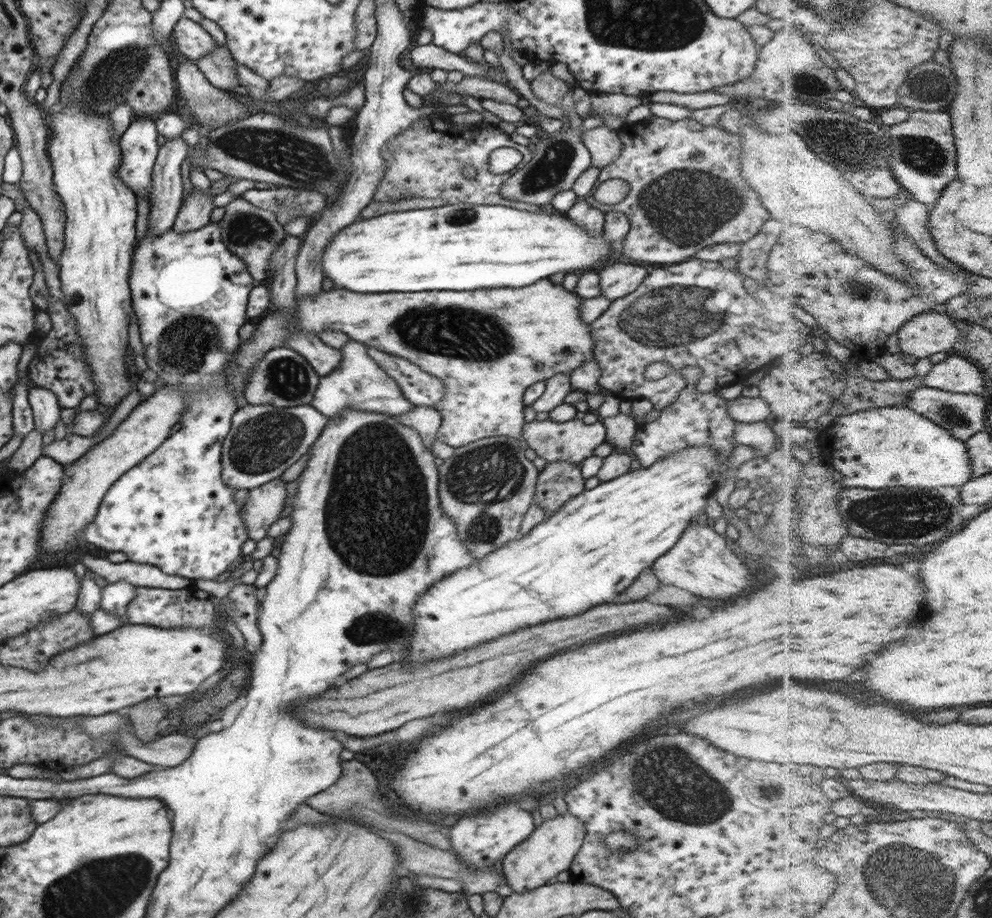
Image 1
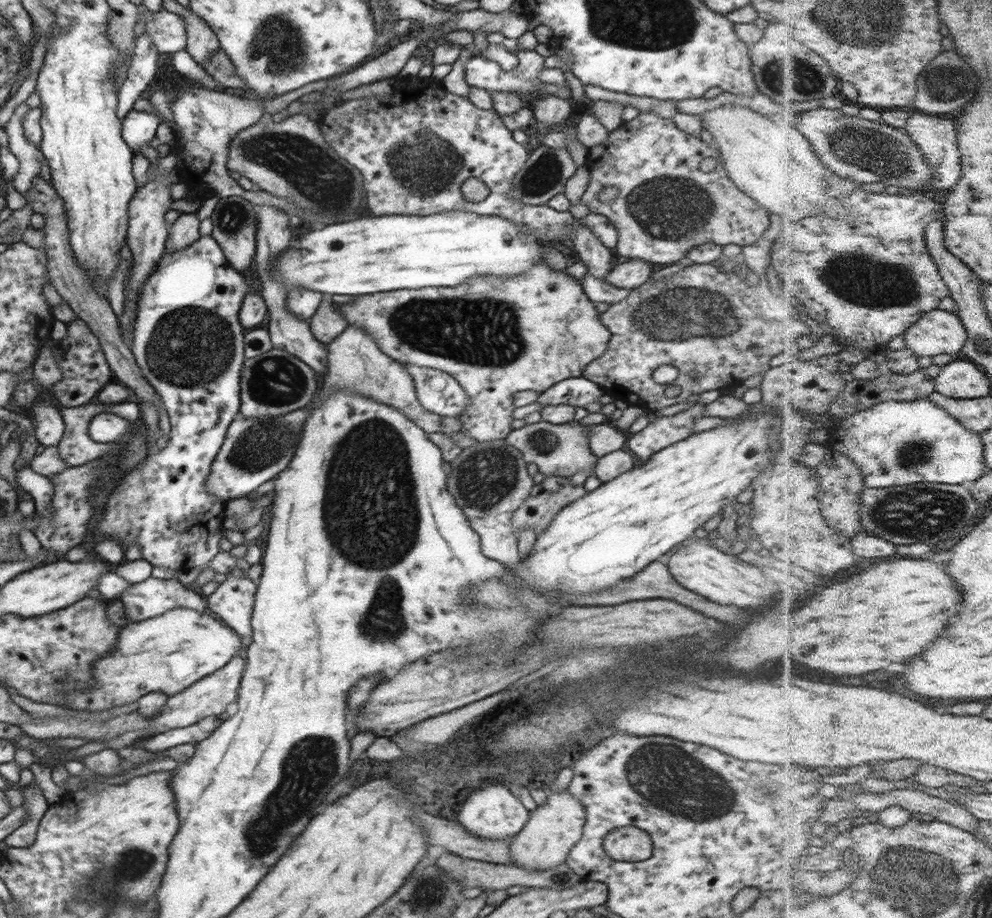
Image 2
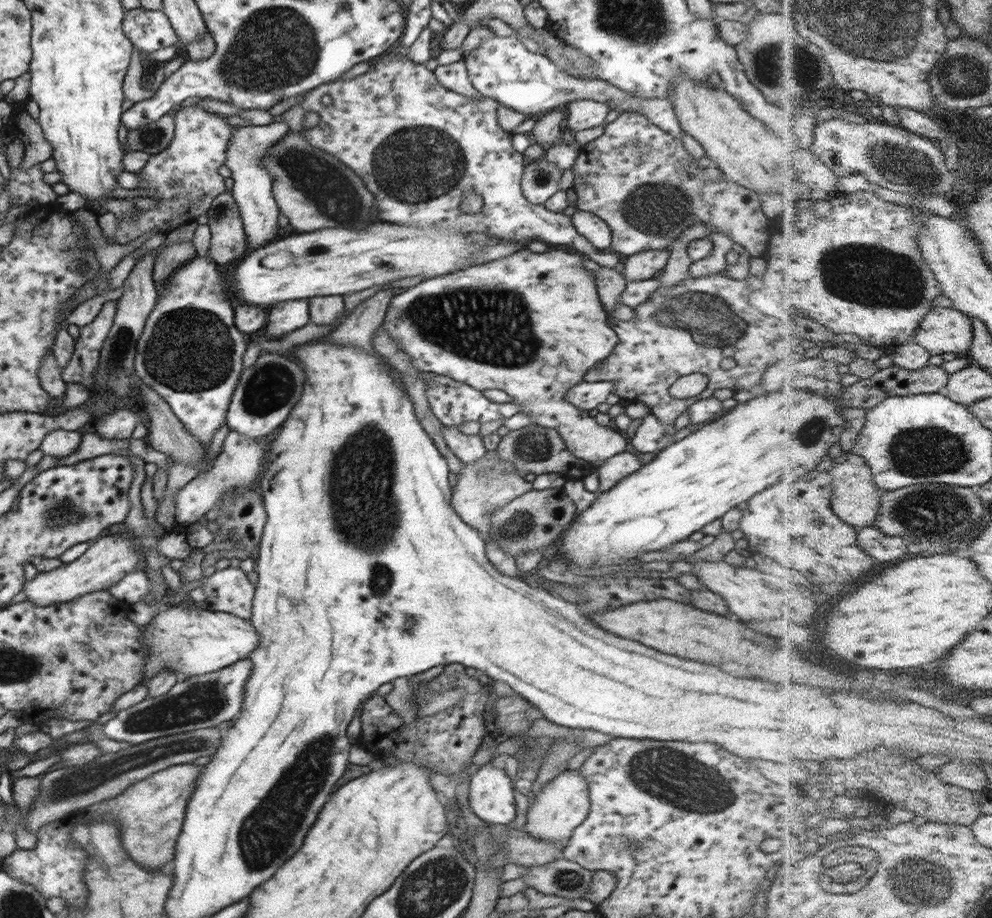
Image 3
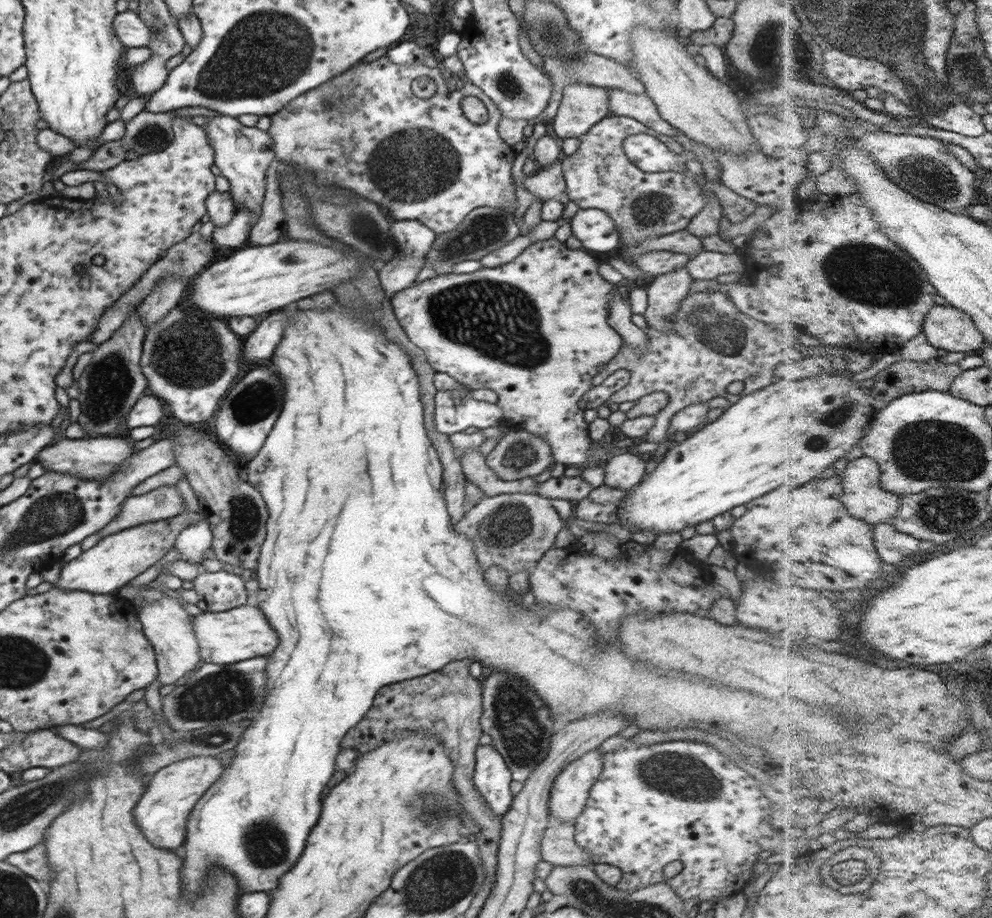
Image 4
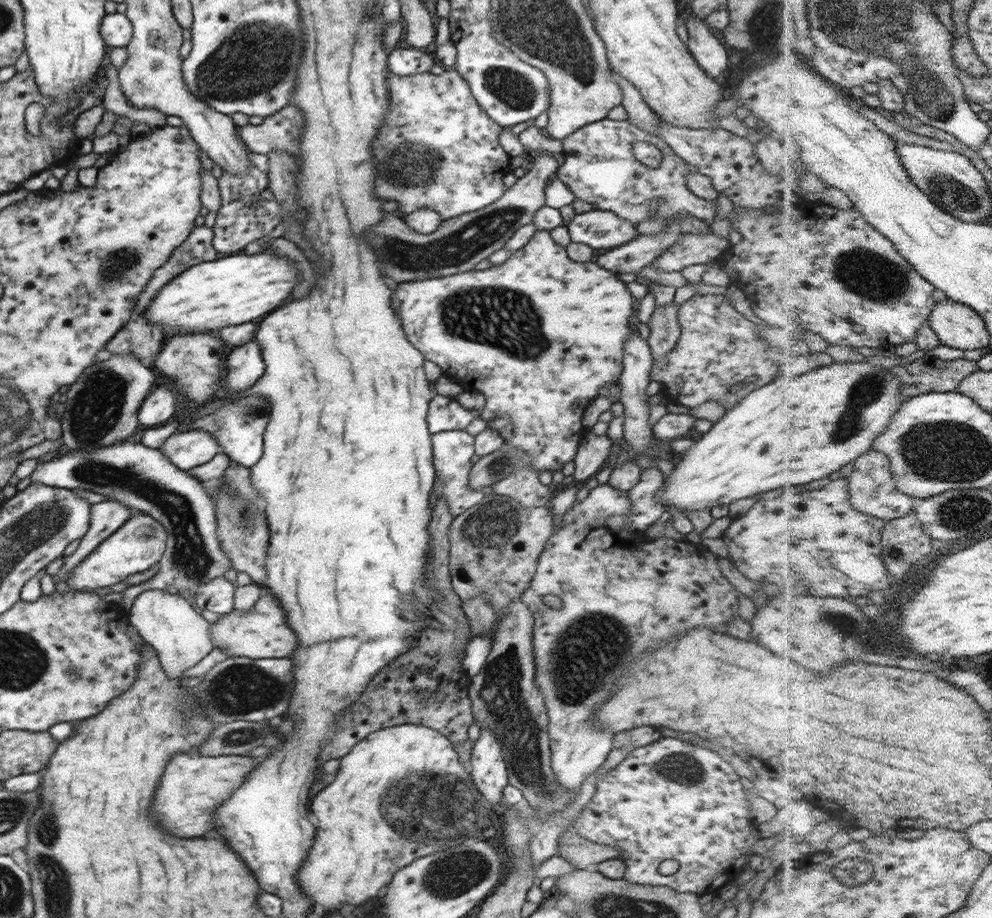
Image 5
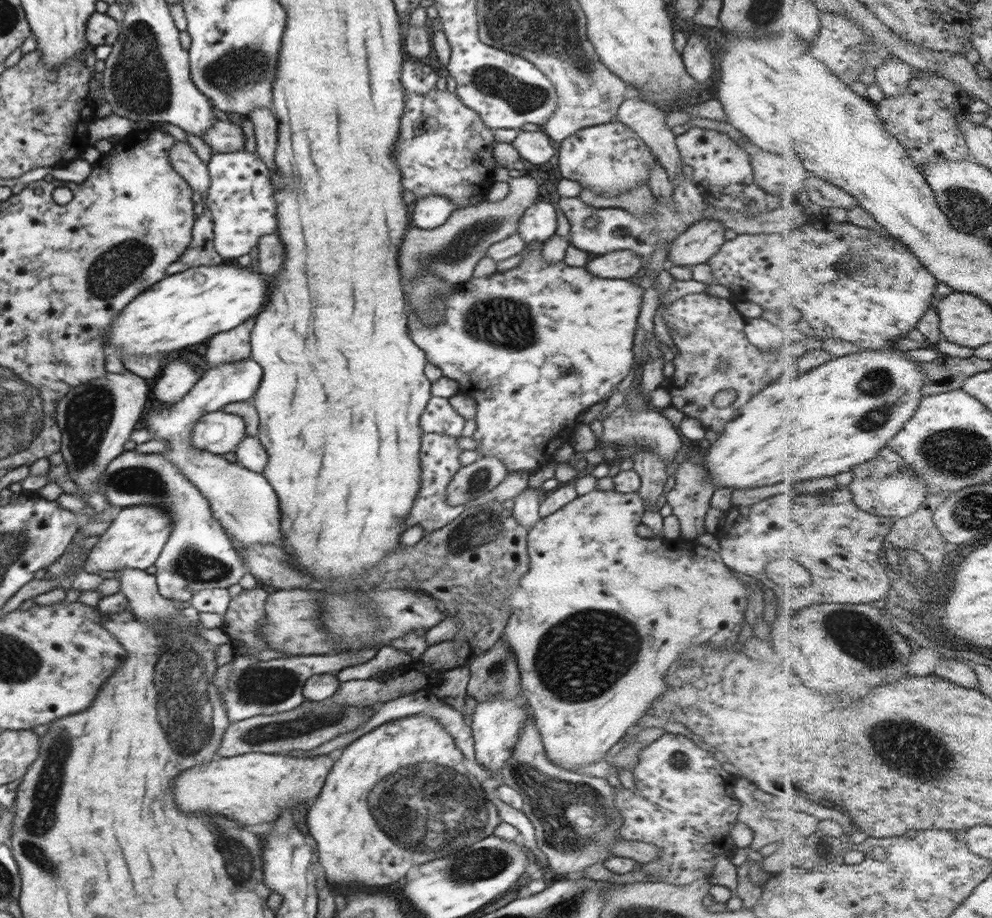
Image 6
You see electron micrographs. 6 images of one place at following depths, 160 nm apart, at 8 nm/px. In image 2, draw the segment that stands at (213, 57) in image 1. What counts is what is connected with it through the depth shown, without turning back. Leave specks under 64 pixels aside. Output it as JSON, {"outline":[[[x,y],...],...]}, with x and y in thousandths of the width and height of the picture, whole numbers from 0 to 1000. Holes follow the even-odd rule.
{"outline":[[[190,10],[190,15],[183,20],[188,24],[188,40],[190,40],[186,53],[195,61],[195,65],[205,73],[222,53],[222,46],[209,24],[198,17],[194,11]]]}

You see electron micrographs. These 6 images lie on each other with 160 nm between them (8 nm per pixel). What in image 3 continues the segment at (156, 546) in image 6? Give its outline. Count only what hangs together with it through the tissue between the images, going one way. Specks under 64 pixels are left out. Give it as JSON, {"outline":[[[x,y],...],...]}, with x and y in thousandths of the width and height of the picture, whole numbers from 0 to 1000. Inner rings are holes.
{"outline":[[[117,582],[100,586],[83,603],[71,613],[63,613],[56,620],[39,623],[37,627],[25,633],[23,643],[30,656],[38,660],[48,660],[59,656],[71,656],[89,646],[107,643],[123,632],[124,627],[144,620],[144,605],[140,588],[134,582]]]}

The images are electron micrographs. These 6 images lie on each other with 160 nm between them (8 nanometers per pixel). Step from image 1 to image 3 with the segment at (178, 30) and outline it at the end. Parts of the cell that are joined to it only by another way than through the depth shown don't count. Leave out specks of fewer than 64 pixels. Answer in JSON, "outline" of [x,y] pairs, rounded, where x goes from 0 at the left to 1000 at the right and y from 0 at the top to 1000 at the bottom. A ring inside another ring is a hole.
{"outline":[[[141,8],[126,13],[123,34],[131,47],[146,58],[157,57],[180,46],[169,19],[162,12]]]}

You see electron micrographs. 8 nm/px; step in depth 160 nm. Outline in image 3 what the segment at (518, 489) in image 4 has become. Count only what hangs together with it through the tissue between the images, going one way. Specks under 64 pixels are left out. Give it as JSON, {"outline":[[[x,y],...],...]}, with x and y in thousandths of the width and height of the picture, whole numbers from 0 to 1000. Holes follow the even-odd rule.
{"outline":[[[447,464],[448,479],[467,505],[484,501],[491,490],[486,475],[468,473],[460,464]]]}

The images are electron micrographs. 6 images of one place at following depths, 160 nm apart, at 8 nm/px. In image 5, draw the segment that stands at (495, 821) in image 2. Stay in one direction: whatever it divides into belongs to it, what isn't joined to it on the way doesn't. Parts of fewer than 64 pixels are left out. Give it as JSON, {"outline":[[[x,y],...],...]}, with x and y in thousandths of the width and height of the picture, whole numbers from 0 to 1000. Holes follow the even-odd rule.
{"outline":[[[490,792],[475,819],[474,844],[480,858],[490,869],[491,877],[502,876],[507,870],[506,861],[513,854],[505,805]]]}

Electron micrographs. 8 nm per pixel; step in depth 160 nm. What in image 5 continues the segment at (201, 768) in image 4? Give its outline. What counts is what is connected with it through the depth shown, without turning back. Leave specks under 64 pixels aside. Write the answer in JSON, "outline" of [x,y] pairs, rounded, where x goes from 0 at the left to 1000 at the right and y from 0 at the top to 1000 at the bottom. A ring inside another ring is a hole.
{"outline":[[[178,819],[169,830],[157,861],[155,891],[159,891],[159,895],[163,895],[167,904],[171,904],[171,908],[179,908],[179,913],[212,910],[217,904],[217,882],[228,874],[237,861],[243,858],[261,830],[262,827],[251,822],[204,824]]]}

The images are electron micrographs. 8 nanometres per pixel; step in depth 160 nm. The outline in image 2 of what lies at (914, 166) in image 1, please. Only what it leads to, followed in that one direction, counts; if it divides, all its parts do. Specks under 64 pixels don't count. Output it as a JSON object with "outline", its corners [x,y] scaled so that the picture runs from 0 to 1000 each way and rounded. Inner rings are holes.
{"outline":[[[923,120],[916,129],[916,137],[912,141],[919,153],[929,160],[934,173],[943,181],[945,192],[941,194],[941,198],[936,198],[935,203],[941,207],[956,207],[964,205],[965,200],[973,192],[973,183],[971,182],[971,168],[966,153],[966,136],[964,132],[958,130],[957,126],[942,125],[941,123],[931,123]]]}

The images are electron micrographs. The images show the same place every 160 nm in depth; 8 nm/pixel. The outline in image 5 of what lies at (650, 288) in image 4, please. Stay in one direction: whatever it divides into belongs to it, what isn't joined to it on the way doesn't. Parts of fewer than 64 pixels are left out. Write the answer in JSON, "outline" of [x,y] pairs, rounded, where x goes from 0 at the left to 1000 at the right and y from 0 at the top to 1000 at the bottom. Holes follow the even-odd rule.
{"outline":[[[678,329],[670,334],[660,336],[656,347],[653,349],[656,361],[652,374],[659,393],[676,386],[686,365],[686,357],[682,347],[683,337],[684,334]]]}

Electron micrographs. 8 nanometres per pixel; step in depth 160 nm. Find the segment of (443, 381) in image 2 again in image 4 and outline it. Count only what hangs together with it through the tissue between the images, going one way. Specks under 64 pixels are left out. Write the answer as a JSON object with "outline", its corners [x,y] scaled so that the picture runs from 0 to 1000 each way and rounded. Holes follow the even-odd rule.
{"outline":[[[467,422],[441,426],[438,458],[442,471],[455,474],[474,464],[483,467],[503,464],[507,451],[501,439],[476,435],[474,425]]]}

